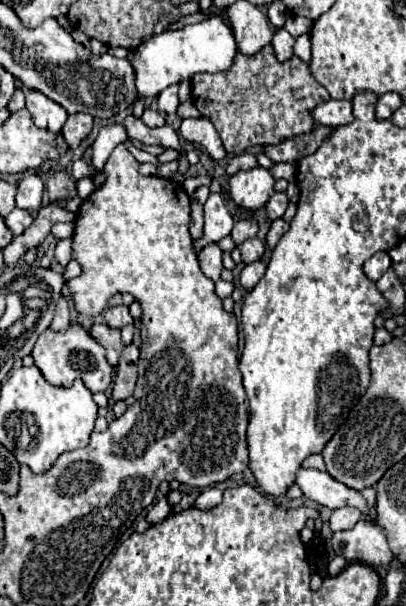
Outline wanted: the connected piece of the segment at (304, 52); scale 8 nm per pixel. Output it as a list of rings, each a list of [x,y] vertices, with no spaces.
[[[309,35],[297,37],[293,51],[295,51],[295,55],[297,55],[303,63],[309,63],[309,61],[311,61],[311,41],[309,41]]]

